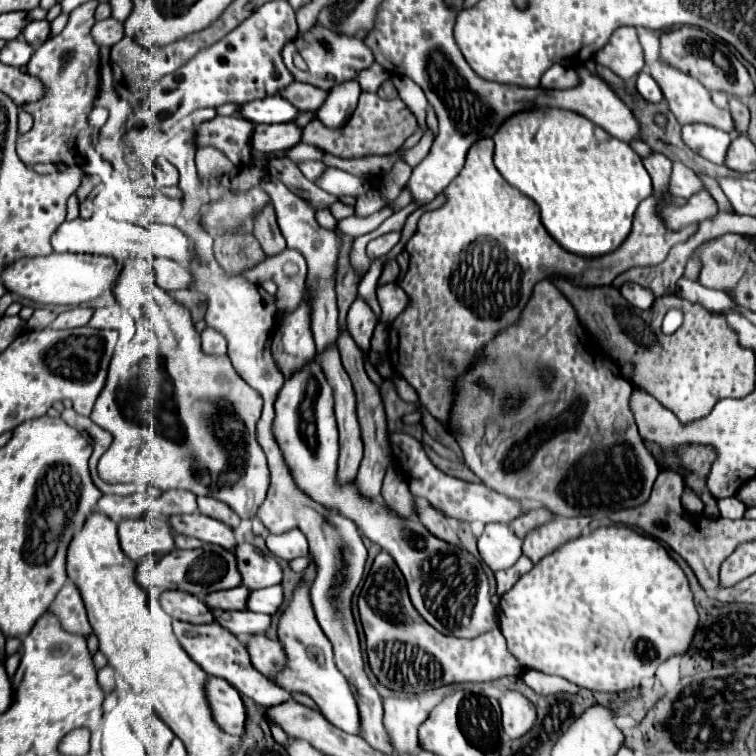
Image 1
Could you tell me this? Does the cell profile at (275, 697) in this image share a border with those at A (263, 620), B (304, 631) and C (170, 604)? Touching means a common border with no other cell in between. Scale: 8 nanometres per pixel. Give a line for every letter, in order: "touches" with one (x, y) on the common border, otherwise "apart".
A: touches (223, 627)
B: touches (281, 687)
C: touches (192, 623)

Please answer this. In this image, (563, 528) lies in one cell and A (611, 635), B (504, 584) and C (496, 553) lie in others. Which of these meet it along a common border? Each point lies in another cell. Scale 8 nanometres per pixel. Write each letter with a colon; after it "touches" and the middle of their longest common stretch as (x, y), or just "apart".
A: touches (559, 547)
B: touches (529, 559)
C: touches (521, 547)

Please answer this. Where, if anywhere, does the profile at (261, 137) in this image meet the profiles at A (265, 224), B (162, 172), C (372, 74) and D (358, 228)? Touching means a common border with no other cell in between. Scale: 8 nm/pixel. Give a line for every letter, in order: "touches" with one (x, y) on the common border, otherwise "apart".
A: apart
B: apart
C: apart
D: apart

